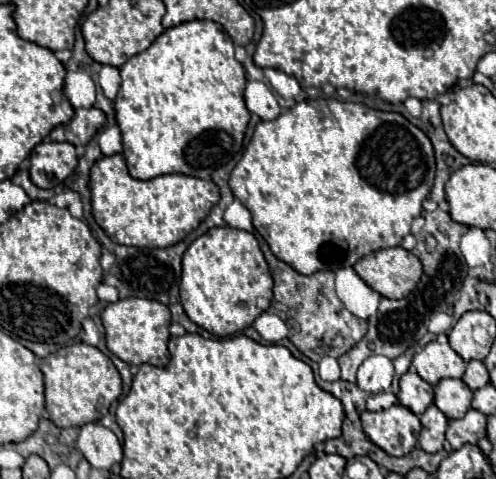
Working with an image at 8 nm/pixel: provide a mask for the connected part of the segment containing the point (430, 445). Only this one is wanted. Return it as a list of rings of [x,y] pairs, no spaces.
[[[430,405],[426,409],[426,413],[420,415],[420,421],[422,421],[422,429],[418,435],[420,447],[426,453],[442,451],[444,449],[444,431],[446,431],[446,423],[448,423],[446,415],[436,405]]]

